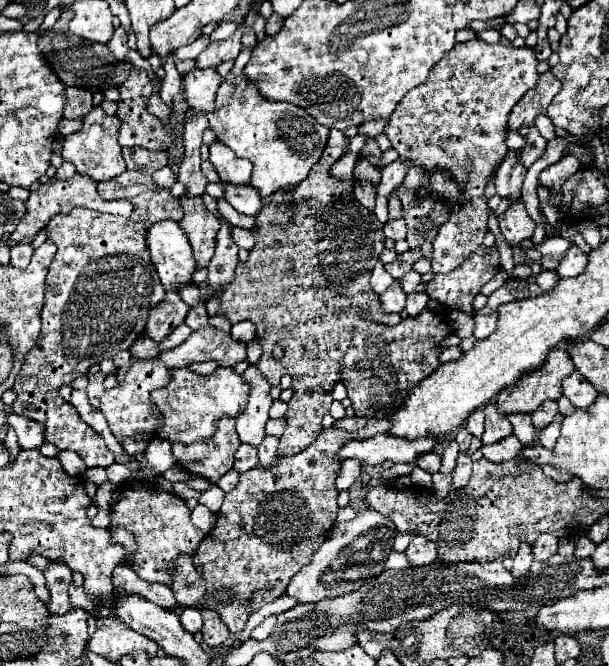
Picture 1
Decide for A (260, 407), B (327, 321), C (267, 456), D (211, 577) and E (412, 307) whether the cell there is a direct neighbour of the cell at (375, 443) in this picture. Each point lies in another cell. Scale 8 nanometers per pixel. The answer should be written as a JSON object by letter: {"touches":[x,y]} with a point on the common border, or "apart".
{"A":"apart","B":"apart","C":"apart","D":{"touches":[358,439]},"E":"apart"}

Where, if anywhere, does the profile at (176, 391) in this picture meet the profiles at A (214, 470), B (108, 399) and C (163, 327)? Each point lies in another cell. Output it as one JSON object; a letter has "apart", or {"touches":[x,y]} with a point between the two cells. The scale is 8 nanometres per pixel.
{"A":{"touches":[207,437]},"B":{"touches":[156,406]},"C":"apart"}

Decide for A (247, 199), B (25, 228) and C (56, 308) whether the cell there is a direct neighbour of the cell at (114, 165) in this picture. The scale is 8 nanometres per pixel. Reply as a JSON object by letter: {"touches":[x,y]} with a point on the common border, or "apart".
{"A":"apart","B":{"touches":[88,175]},"C":{"touches":[120,172]}}

